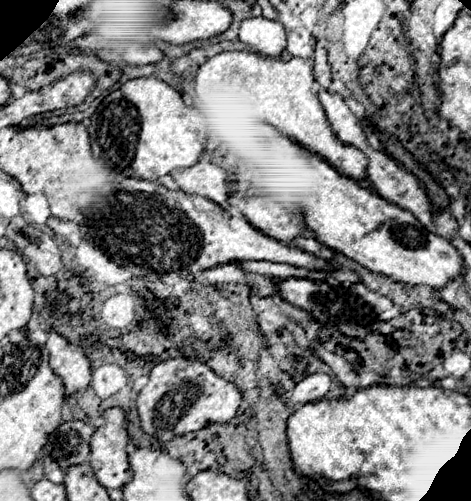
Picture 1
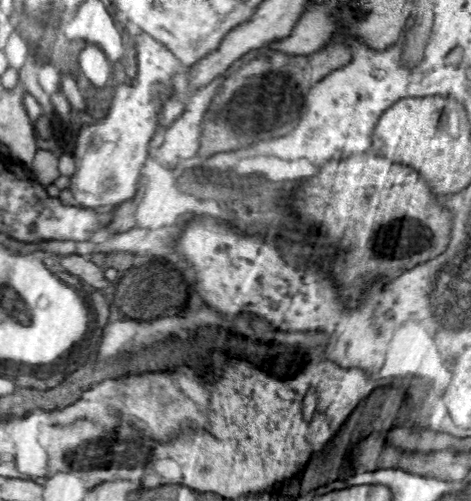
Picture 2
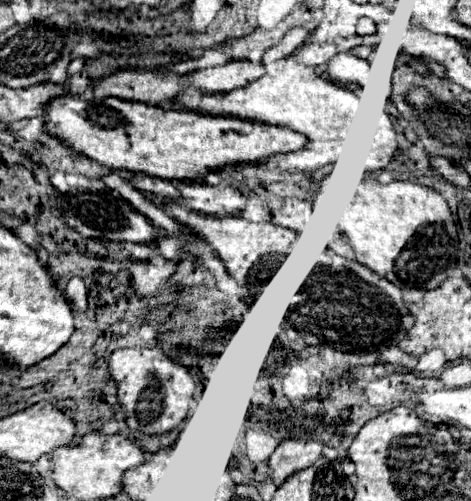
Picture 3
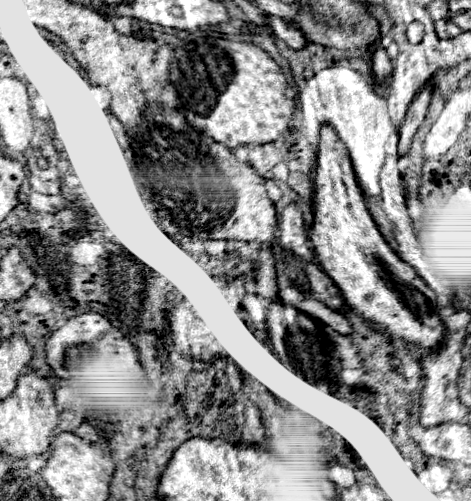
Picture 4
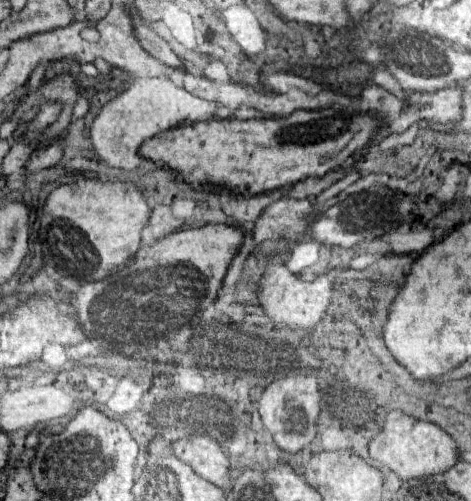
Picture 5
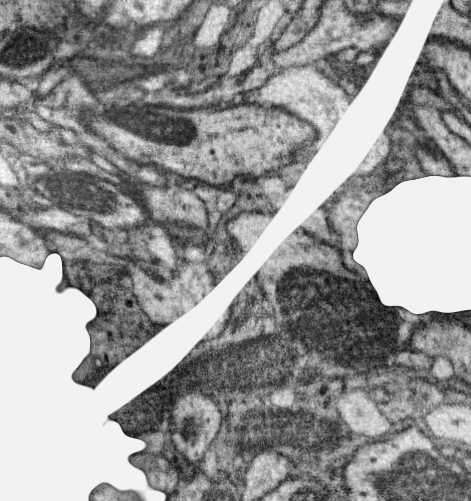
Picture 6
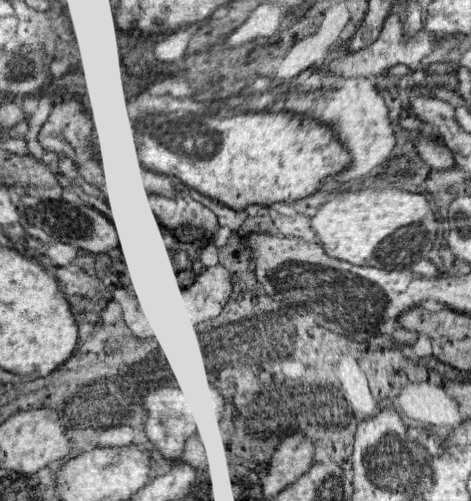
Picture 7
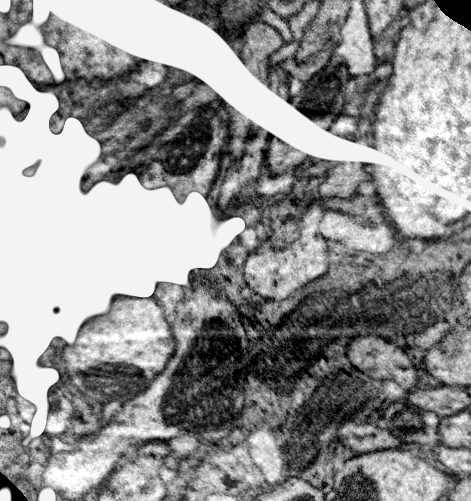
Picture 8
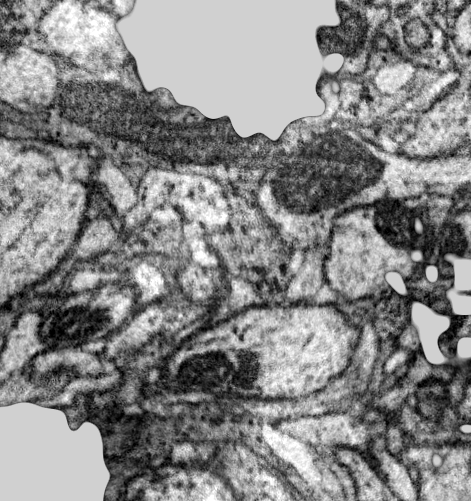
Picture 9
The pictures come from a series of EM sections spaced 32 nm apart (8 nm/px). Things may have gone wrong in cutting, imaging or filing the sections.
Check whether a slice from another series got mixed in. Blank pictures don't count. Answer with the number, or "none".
2

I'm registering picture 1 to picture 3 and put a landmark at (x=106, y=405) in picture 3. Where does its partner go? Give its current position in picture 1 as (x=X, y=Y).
(x=196, y=441)

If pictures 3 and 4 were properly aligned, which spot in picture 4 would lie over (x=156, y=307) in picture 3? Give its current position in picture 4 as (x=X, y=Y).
(x=179, y=331)

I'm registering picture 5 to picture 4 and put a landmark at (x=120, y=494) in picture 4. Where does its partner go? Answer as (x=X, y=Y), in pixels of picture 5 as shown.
(x=427, y=413)

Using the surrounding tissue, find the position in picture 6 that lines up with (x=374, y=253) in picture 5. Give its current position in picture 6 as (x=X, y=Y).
(x=82, y=232)

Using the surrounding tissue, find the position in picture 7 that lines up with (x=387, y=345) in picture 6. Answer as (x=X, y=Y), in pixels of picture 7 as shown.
(x=374, y=319)

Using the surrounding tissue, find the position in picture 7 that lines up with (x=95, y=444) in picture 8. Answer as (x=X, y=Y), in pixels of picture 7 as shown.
(x=458, y=283)

